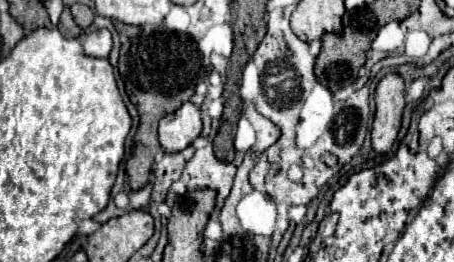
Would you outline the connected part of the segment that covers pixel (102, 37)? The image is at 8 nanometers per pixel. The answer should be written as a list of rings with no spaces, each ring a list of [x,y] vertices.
[[[98,29],[84,37],[84,53],[88,57],[108,57],[110,49],[112,49],[112,35],[108,29]]]

